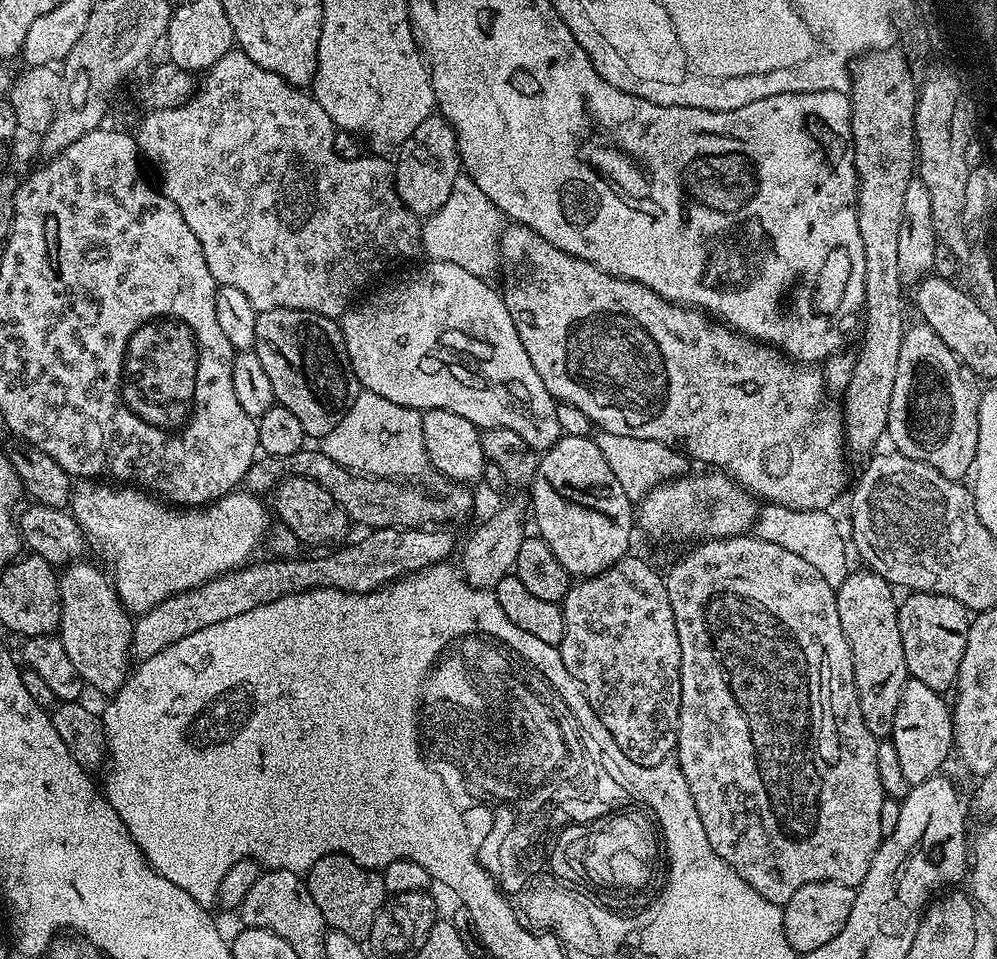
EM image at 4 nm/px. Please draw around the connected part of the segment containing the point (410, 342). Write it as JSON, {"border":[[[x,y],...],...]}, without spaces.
{"border":[[[424,262],[409,276],[378,289],[369,300],[361,299],[344,313],[342,331],[348,357],[363,391],[417,410],[449,408],[454,414],[462,414],[462,418],[470,418],[481,430],[514,430],[533,450],[543,454],[562,435],[556,417],[557,401],[546,390],[546,382],[538,378],[503,295],[488,283],[485,277],[470,274],[470,270],[454,266],[454,262]]]}

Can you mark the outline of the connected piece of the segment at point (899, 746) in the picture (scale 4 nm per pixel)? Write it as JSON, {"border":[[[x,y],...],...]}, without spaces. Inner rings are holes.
{"border":[[[911,678],[906,682],[906,686],[902,686],[902,698],[898,698],[898,714],[894,714],[894,730],[890,741],[897,750],[899,765],[902,766],[903,777],[909,786],[921,784],[931,776],[937,775],[943,769],[940,767],[947,762],[948,755],[953,755],[952,713],[949,701],[946,702],[944,699],[941,693],[930,690],[930,686]]]}

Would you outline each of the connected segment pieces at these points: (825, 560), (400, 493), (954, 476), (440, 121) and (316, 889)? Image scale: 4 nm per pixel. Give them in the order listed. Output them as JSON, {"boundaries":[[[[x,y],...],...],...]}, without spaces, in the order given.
{"boundaries":[[[[769,503],[757,511],[754,532],[764,541],[782,546],[783,549],[804,558],[837,588],[845,581],[850,571],[846,552],[848,544],[845,535],[843,538],[835,520],[829,514],[830,512],[825,509],[788,508]]],[[[306,446],[302,450],[298,450],[298,454],[286,454],[285,456],[264,456],[257,459],[250,466],[250,470],[245,474],[242,481],[243,487],[253,494],[271,493],[276,485],[287,476],[308,476],[314,482],[318,482],[318,486],[322,486],[322,490],[326,490],[326,494],[330,494],[330,498],[334,498],[334,502],[347,514],[349,521],[353,525],[365,524],[365,529],[375,530],[377,528],[416,528],[427,526],[440,526],[442,522],[456,522],[469,516],[474,506],[474,496],[472,490],[467,485],[458,484],[451,480],[437,480],[438,482],[430,482],[426,486],[418,486],[416,482],[401,480],[391,477],[375,477],[357,474],[350,468],[343,468],[338,462],[334,462],[334,458],[330,458],[319,447],[312,448]]],[[[917,322],[913,328],[911,325],[905,331],[904,337],[902,338],[902,350],[898,350],[898,375],[894,378],[894,394],[890,394],[890,410],[888,411],[886,436],[887,439],[892,439],[891,447],[895,451],[902,453],[906,458],[914,458],[918,462],[926,462],[946,478],[959,481],[965,479],[964,476],[968,471],[970,473],[973,471],[976,463],[976,451],[978,450],[978,410],[980,409],[981,395],[981,385],[977,383],[972,373],[964,367],[964,363],[952,353],[950,346],[946,346],[946,342],[942,342],[942,338],[938,338],[938,334],[934,334],[934,330],[930,330],[927,324]]],[[[433,114],[414,126],[414,134],[406,138],[398,149],[394,160],[396,177],[396,193],[398,198],[417,218],[429,216],[446,198],[450,198],[450,190],[454,187],[454,178],[461,175],[462,165],[460,152],[456,148],[456,135],[450,122],[439,114]]],[[[331,852],[310,866],[306,883],[310,898],[314,898],[318,910],[322,910],[322,918],[329,929],[341,931],[361,942],[367,941],[370,926],[374,926],[374,917],[378,910],[382,910],[386,899],[384,877],[377,869],[362,866],[340,852]]]]}

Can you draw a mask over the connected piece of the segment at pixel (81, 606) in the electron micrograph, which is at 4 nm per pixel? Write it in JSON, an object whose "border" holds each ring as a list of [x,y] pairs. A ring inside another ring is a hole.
{"border":[[[77,558],[65,565],[59,573],[58,594],[60,595],[60,626],[58,635],[62,646],[66,646],[66,655],[77,668],[78,674],[84,679],[89,689],[97,688],[100,692],[115,694],[130,675],[128,660],[132,646],[133,617],[120,601],[115,587],[107,575],[104,576],[92,564],[87,564],[84,558]]]}

